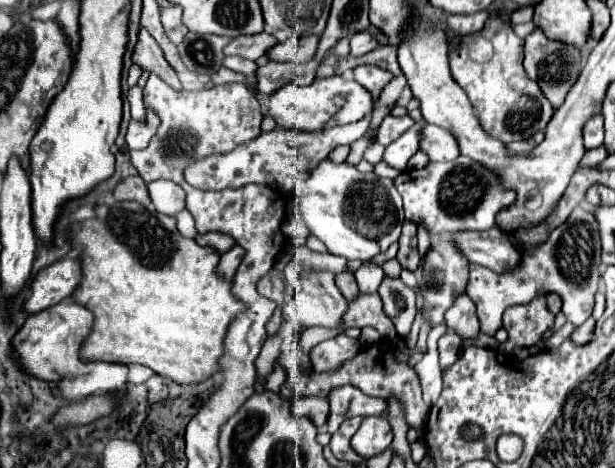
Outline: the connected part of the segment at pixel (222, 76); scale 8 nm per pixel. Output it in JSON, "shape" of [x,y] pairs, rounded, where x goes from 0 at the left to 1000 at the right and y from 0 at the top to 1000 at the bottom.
{"shape":[[[358,145],[348,162],[345,162],[345,179],[354,184],[354,179],[374,179],[374,175],[389,175],[402,184],[400,167],[393,158],[384,158],[371,145]]]}

